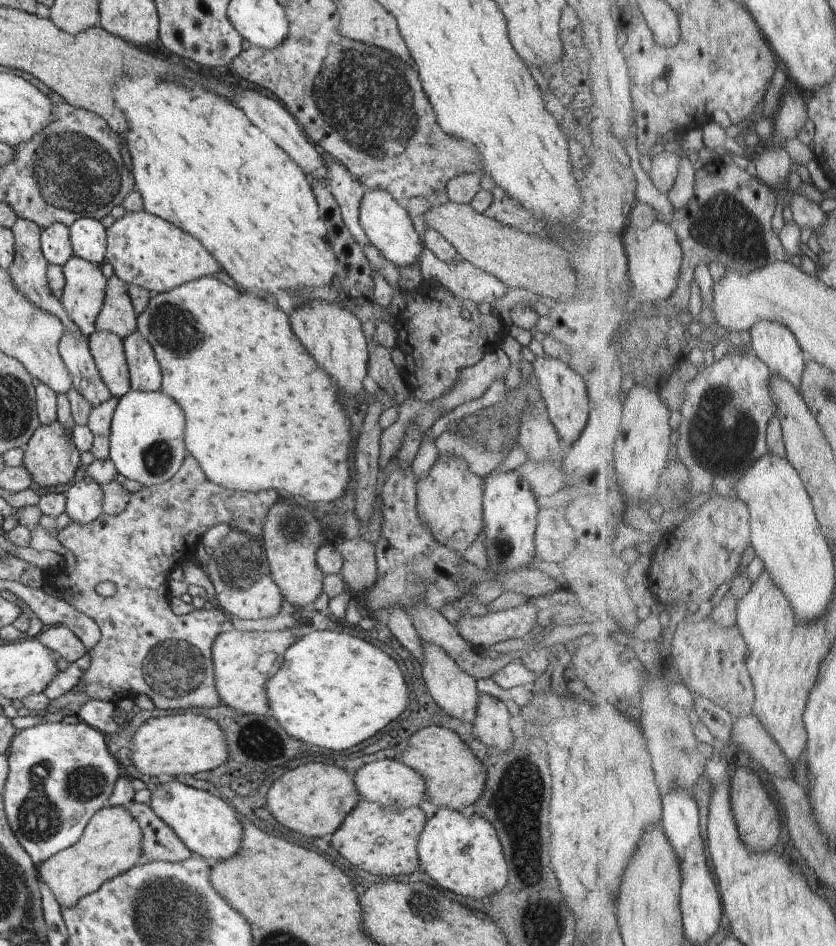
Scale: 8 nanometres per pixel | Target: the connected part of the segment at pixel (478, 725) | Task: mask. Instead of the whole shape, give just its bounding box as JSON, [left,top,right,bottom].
[473,693,517,752]

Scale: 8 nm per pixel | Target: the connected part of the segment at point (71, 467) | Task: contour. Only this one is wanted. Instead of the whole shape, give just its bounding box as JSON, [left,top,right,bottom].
[22,420,81,492]

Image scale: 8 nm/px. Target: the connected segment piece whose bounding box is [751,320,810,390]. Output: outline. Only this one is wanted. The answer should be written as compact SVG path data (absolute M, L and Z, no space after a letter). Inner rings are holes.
M762 320L752 328L752 348L774 372L802 389L810 357L796 333L778 322Z

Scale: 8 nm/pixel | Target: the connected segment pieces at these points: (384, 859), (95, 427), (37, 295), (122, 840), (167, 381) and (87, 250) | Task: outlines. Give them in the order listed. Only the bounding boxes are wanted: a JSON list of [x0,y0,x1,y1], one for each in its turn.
[[329,801,427,876],[88,395,119,460],[8,218,80,332],[37,805,142,908],[137,276,350,506],[69,216,107,263]]

